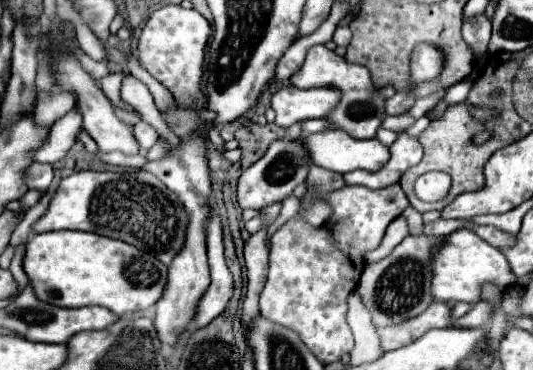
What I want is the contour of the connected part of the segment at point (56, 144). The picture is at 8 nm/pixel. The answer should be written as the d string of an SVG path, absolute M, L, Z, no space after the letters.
M73 108L69 114L65 114L61 120L57 120L51 126L47 140L35 150L33 160L47 162L47 164L61 160L75 144L75 138L79 132L81 132L81 114L77 108Z

